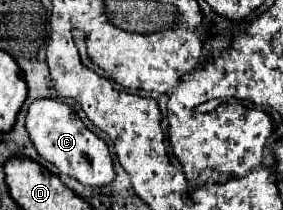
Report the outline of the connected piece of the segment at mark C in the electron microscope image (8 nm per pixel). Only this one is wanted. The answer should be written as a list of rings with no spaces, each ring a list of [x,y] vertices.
[[[55,99],[33,101],[33,105],[27,111],[25,127],[37,153],[45,161],[53,163],[61,173],[91,187],[101,187],[113,181],[115,171],[105,141],[99,139],[95,133],[91,133],[67,103]]]

